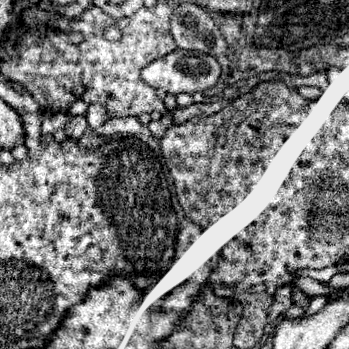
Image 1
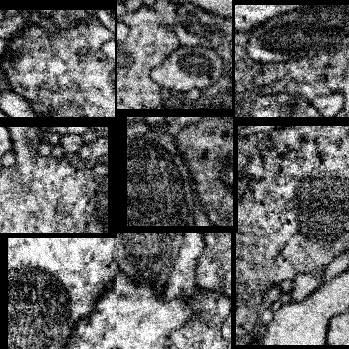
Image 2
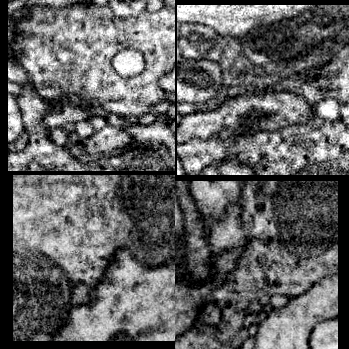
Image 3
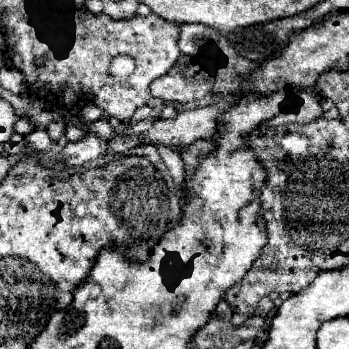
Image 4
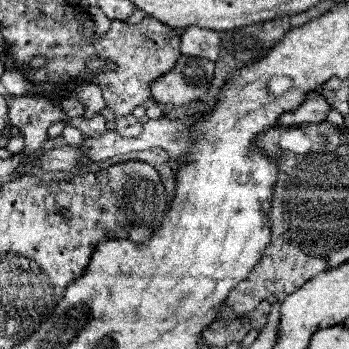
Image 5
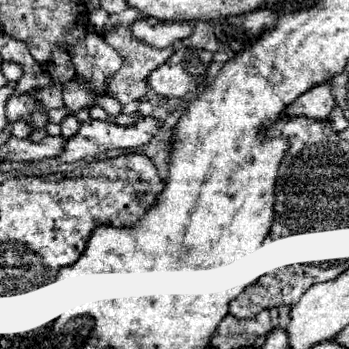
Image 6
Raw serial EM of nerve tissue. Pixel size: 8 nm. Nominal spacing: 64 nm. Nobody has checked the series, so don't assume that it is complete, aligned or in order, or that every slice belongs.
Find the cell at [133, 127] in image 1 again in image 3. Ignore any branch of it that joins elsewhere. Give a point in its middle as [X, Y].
[101, 142]

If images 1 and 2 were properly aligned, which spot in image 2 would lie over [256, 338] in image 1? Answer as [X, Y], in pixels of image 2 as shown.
[250, 326]

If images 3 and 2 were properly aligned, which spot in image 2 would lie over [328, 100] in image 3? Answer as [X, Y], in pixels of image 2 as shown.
[328, 100]

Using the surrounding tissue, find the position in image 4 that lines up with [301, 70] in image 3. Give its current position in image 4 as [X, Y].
[299, 65]

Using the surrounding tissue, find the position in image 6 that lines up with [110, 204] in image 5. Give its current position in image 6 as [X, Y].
[108, 194]

